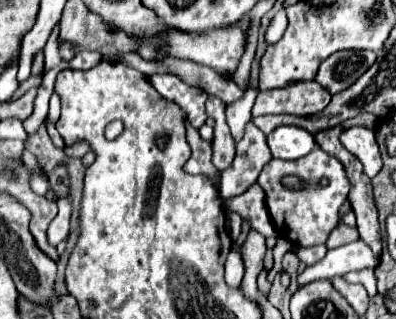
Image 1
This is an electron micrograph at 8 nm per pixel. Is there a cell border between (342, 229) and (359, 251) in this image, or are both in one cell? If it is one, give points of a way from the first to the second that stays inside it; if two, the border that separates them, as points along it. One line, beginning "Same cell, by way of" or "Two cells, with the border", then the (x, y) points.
Two cells, with the border (327, 250), (332, 250), (336, 247), (341, 247), (342, 245), (353, 243), (354, 241), (357, 241), (359, 238)

